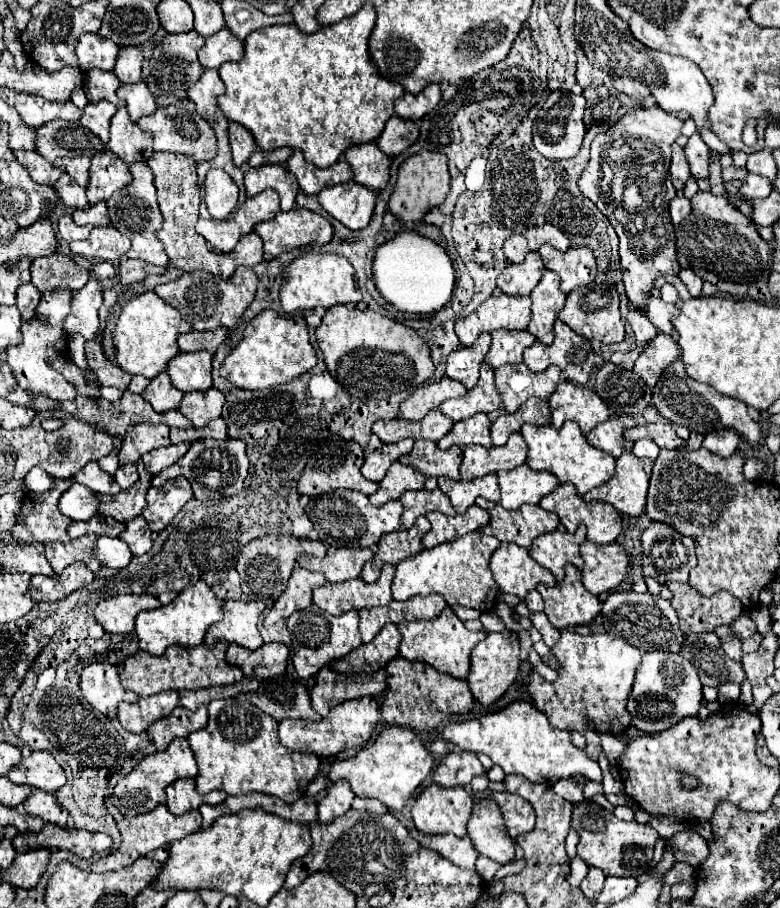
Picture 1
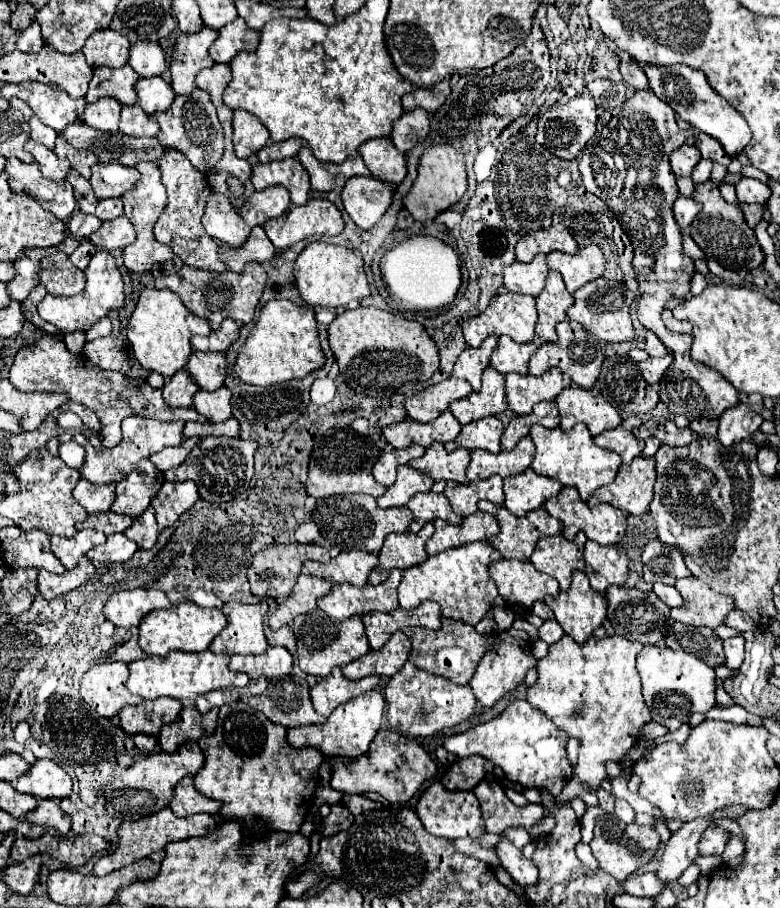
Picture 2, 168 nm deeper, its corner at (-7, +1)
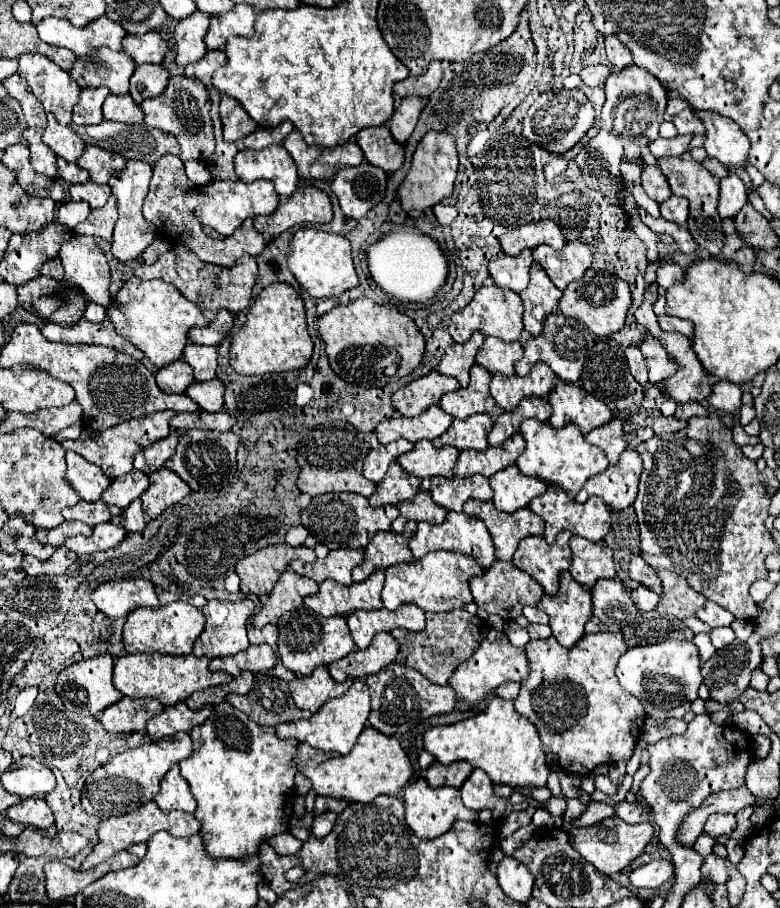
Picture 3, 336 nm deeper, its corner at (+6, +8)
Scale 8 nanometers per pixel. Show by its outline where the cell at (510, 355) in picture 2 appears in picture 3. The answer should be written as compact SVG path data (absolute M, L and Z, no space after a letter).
M488 336L482 344L482 348L476 354L476 362L484 366L490 374L514 374L514 362L520 360L524 354L524 348L520 342L504 342L494 336Z

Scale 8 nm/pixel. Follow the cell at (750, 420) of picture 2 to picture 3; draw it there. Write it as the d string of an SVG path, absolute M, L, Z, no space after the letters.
M720 380L718 384L714 384L712 396L708 398L708 402L720 414L738 416L740 414L740 406L742 406L742 390L740 390L738 384L732 384L728 380Z

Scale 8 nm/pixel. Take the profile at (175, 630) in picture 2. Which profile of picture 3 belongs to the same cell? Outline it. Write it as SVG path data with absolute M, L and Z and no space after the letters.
M170 602L170 604L158 606L158 608L136 608L126 618L122 642L126 646L126 652L130 652L130 654L136 654L136 652L190 654L194 640L204 630L204 622L206 622L206 618L202 616L202 612L188 602Z

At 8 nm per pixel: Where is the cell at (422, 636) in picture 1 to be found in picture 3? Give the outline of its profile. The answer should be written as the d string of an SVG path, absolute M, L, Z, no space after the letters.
M452 610L446 614L426 614L426 628L422 632L410 632L410 630L392 630L390 634L400 644L400 652L396 656L398 664L404 664L408 668L418 670L434 684L448 684L452 672L474 654L478 644L482 642L484 634L488 632L486 622L474 620L466 610Z

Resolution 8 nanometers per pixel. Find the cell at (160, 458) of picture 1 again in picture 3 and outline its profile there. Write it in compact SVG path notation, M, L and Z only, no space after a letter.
M172 430L164 440L146 446L146 448L144 448L142 452L138 452L138 456L134 458L134 468L142 470L142 472L146 472L146 474L152 474L152 472L156 472L158 468L162 468L164 462L174 454L180 436L182 436L182 430Z

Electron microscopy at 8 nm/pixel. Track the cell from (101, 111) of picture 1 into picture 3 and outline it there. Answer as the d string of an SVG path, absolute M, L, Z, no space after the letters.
M100 86L100 88L84 88L80 92L80 100L78 104L74 106L74 124L82 124L82 126L88 126L88 124L98 124L104 120L102 116L102 102L106 100L106 96L110 94L110 90L106 86Z

